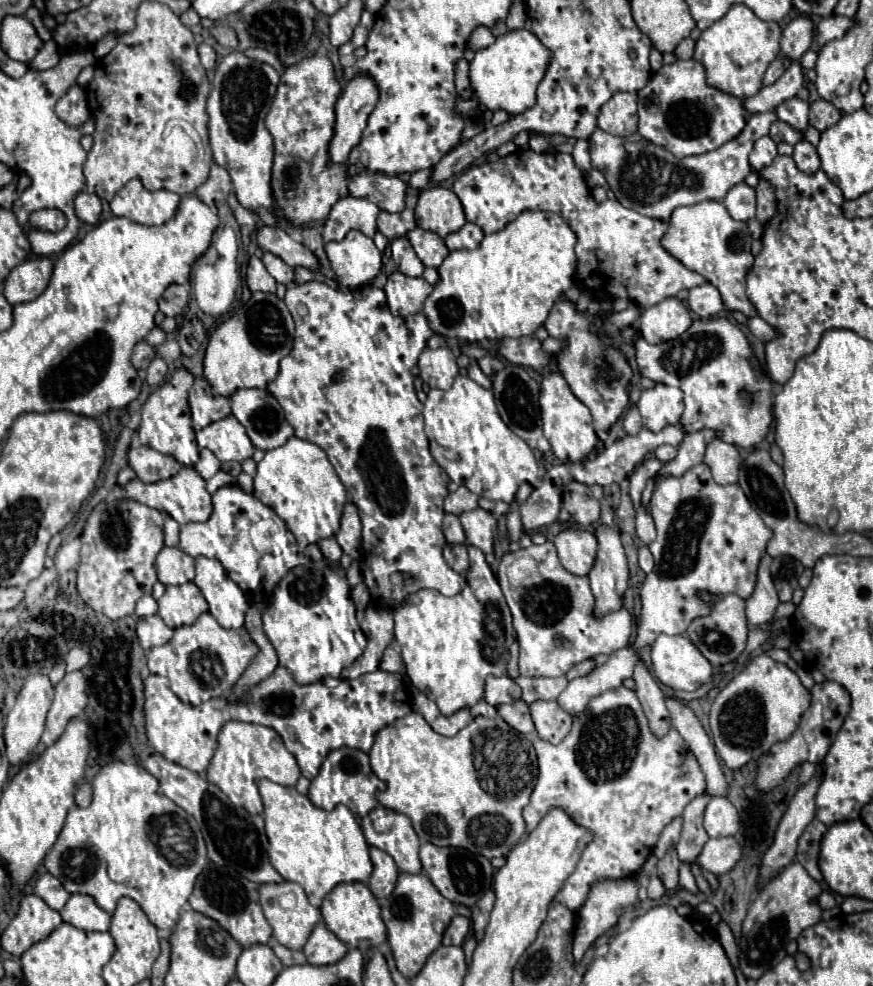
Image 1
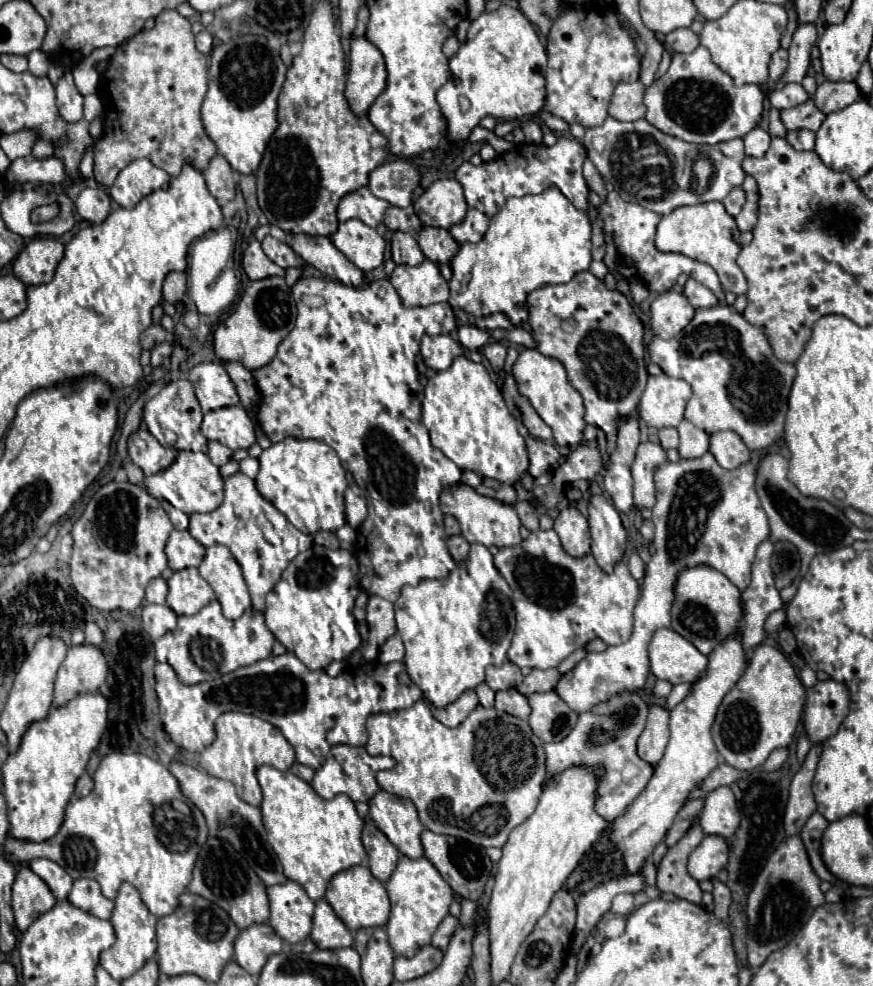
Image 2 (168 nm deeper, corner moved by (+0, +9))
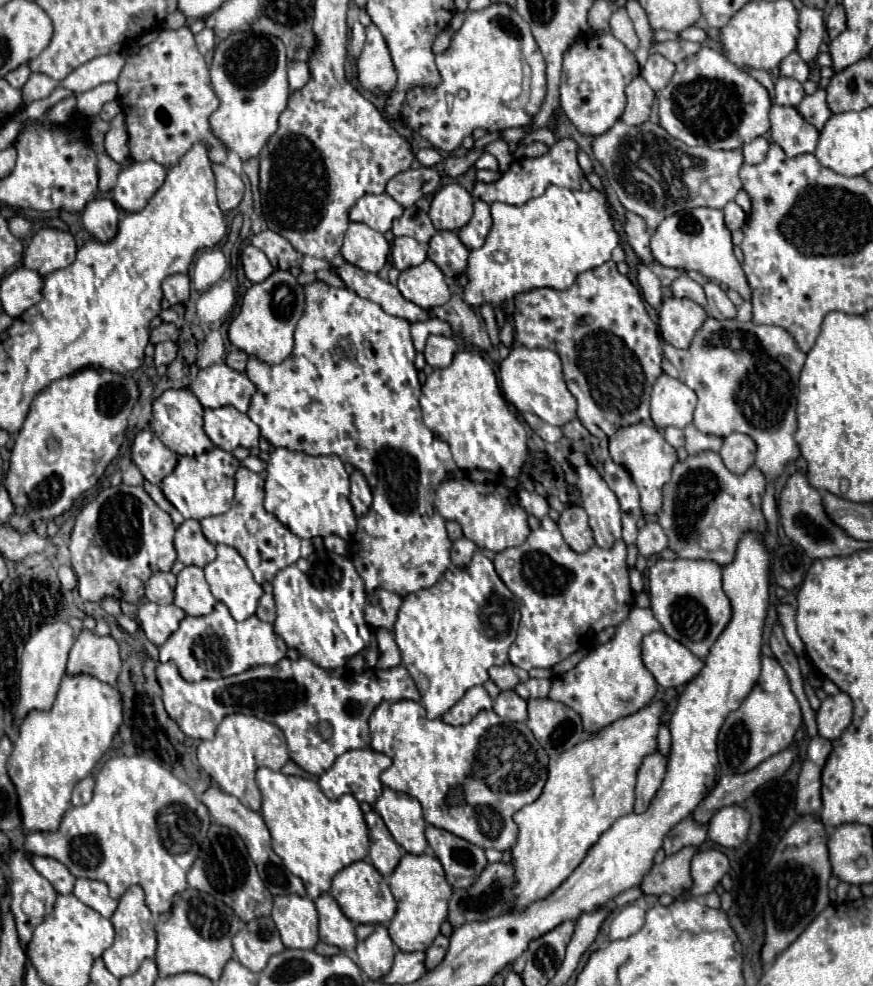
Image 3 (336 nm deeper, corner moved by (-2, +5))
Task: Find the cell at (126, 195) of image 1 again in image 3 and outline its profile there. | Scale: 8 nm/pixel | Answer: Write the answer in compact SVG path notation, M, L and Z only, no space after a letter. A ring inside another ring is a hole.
M155 161L133 163L121 169L113 199L123 211L141 211L153 193L163 185L167 169Z

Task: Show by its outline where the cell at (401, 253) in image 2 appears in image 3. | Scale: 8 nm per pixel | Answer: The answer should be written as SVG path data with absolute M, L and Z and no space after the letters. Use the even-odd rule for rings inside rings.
M395 237L391 257L393 257L393 265L399 271L403 271L403 269L421 265L427 259L427 253L425 253L425 247L417 243L413 237Z

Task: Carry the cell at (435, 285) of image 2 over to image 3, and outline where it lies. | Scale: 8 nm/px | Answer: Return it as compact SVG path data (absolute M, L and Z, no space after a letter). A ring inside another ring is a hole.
M431 259L417 267L401 271L397 287L407 301L427 311L433 307L441 307L451 299L445 275Z

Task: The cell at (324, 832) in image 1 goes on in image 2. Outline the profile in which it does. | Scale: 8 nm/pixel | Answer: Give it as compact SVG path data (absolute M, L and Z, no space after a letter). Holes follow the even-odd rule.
M269 765L257 769L257 781L263 789L261 811L269 845L277 853L287 879L299 883L313 901L325 895L327 883L335 873L367 861L361 843L363 819L357 815L355 803L347 795L325 801L301 777Z

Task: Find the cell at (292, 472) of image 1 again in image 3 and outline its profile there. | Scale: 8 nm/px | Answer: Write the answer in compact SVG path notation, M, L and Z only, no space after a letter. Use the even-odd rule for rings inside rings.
M275 449L265 469L265 509L301 539L339 535L349 541L357 519L349 503L349 475L337 455L307 455L289 449Z

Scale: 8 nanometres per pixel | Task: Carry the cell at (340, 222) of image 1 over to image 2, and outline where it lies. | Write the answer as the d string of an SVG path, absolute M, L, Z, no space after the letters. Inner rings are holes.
M361 187L341 199L337 215L339 215L339 221L359 219L369 227L377 227L383 223L383 215L387 207L389 207L387 201L375 197L367 187Z

